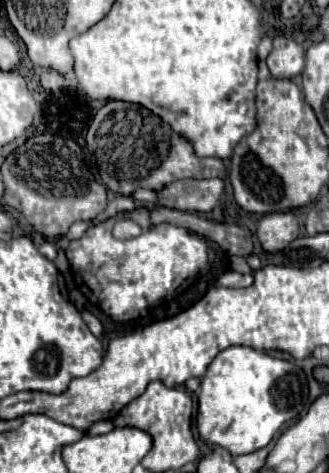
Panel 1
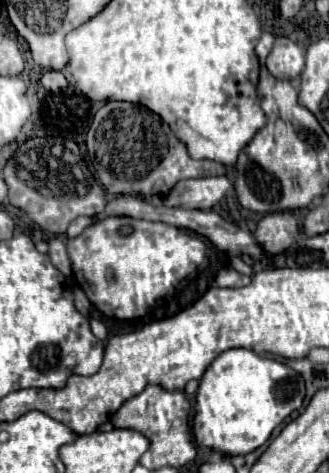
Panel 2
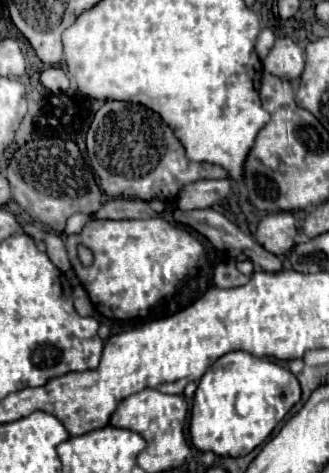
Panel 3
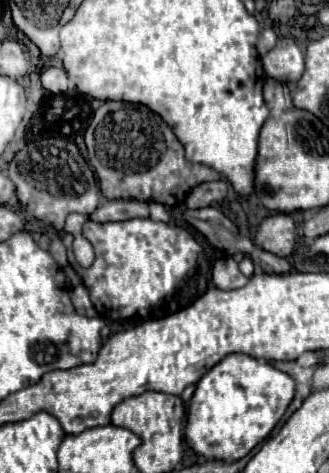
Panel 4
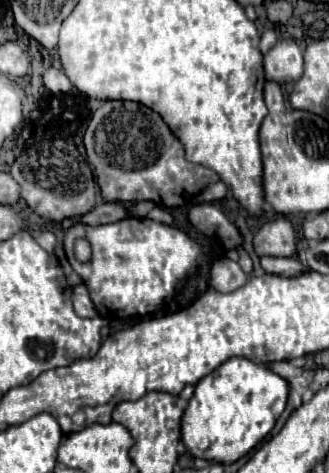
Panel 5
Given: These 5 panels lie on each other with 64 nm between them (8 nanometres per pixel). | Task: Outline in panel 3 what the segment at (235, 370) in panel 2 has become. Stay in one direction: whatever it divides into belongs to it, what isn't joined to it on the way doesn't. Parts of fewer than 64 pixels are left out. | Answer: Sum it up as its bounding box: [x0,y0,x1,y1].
[190,352,300,456]

